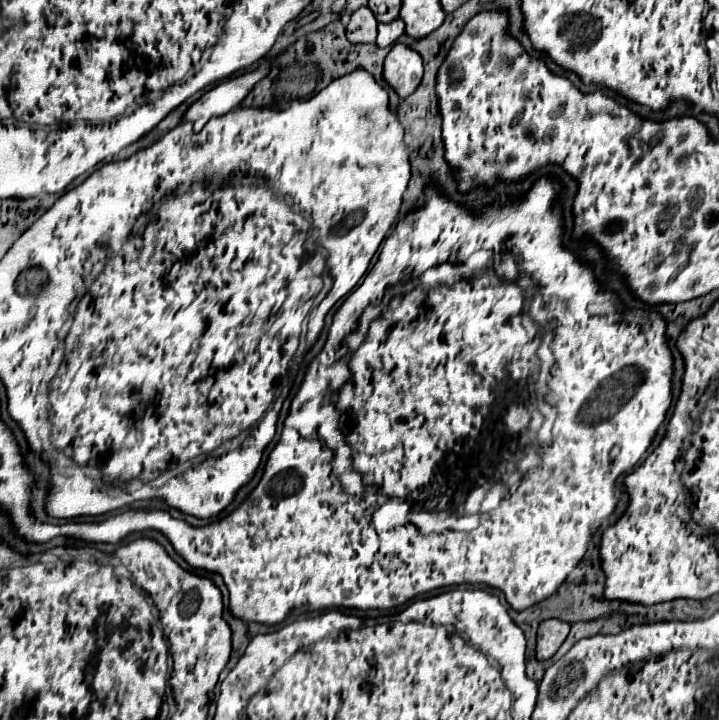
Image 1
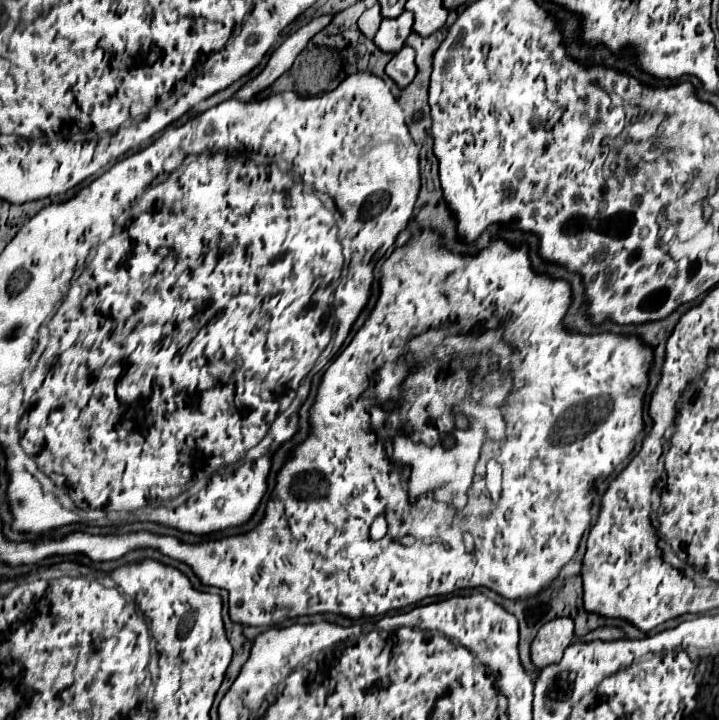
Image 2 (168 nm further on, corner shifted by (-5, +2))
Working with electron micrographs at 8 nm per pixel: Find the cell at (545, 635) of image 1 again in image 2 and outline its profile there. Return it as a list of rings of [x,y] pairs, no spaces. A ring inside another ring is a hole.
[[[557,618],[547,622],[535,636],[531,644],[531,660],[541,670],[549,664],[559,662],[565,648],[573,642],[573,620]]]

